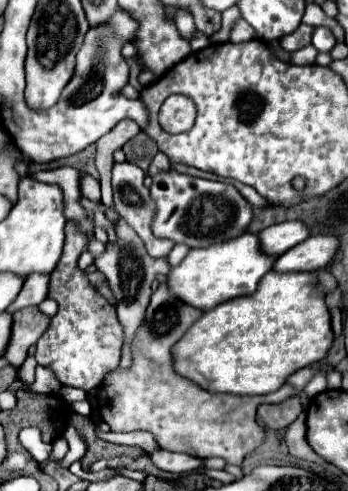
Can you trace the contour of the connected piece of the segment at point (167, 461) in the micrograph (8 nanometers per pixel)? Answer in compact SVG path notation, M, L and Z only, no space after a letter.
M164 449L152 451L150 459L158 469L170 471L170 473L188 473L188 471L202 467L202 459L198 459L198 457L184 455L184 453L170 453Z

